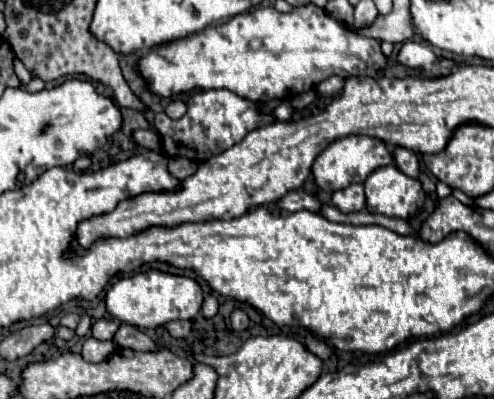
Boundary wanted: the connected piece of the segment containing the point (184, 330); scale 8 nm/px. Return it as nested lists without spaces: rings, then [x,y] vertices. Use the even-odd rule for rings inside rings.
[[[185,320],[169,322],[165,328],[167,328],[167,332],[169,332],[173,338],[185,338],[185,336],[191,334],[191,322],[185,322]]]

